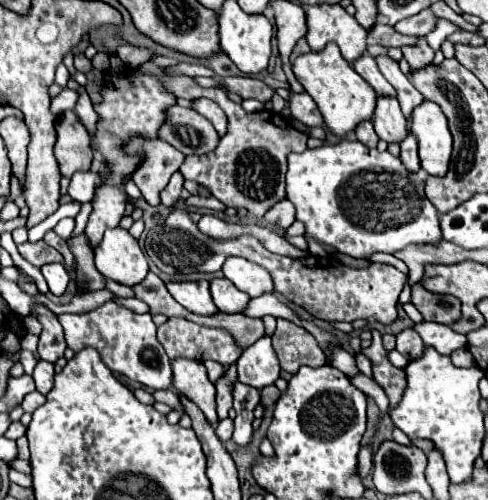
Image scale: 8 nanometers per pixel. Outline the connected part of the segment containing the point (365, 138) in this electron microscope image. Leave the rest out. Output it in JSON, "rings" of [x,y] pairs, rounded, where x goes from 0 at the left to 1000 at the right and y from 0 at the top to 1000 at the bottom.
{"rings":[[[740,242],[740,250],[732,250],[732,258],[727,258],[727,274],[732,274],[732,282],[740,282],[752,294],[773,294],[773,282],[777,282],[760,242]]]}

